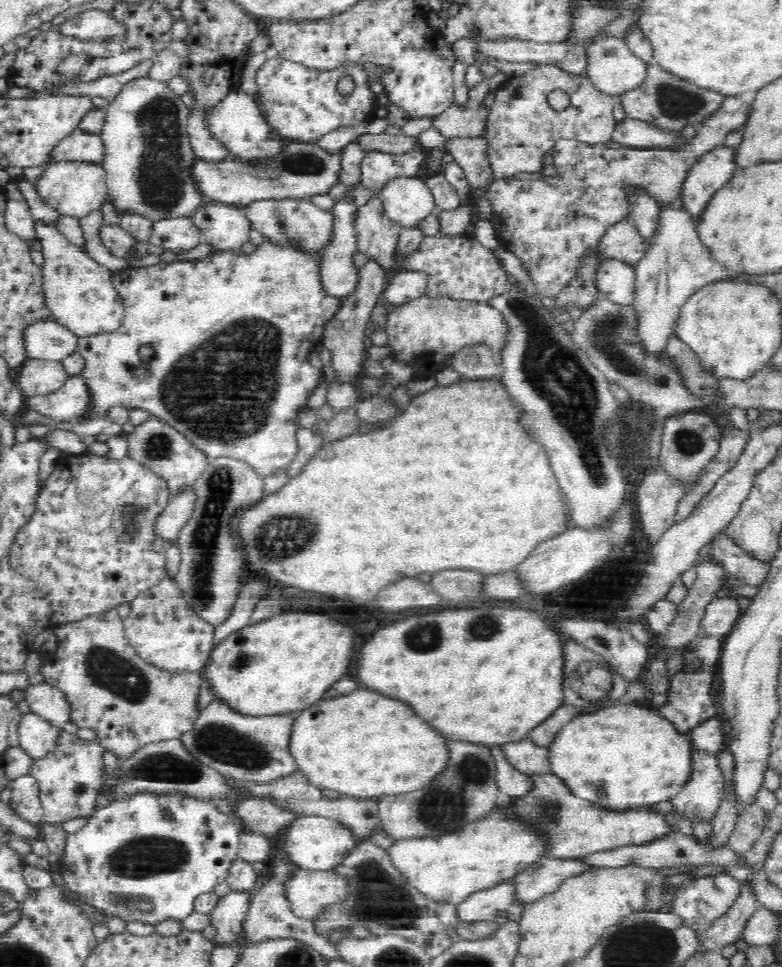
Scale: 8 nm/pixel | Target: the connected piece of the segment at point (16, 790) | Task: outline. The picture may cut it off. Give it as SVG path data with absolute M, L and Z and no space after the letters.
M29 775L17 777L16 780L9 781L12 783L10 790L10 802L7 806L13 810L13 813L22 820L33 824L43 822L43 812L41 809L40 799L37 796L37 783Z

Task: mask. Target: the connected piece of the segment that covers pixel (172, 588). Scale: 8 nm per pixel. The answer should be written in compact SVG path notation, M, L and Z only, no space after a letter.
M168 575L130 601L130 614L123 619L123 631L140 658L171 673L200 673L213 649L214 628L198 619L184 604L176 580Z

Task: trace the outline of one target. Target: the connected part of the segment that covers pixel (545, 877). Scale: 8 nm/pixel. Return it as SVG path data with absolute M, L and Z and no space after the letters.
M545 857L511 878L513 900L527 906L557 889L563 880L590 870L578 860Z

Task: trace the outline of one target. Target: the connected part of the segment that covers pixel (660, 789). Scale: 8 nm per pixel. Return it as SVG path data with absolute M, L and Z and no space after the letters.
M630 703L603 707L572 718L558 732L548 750L551 772L564 782L572 794L609 811L625 811L674 799L690 781L693 748L688 734L680 733L672 721L663 718L658 710Z

